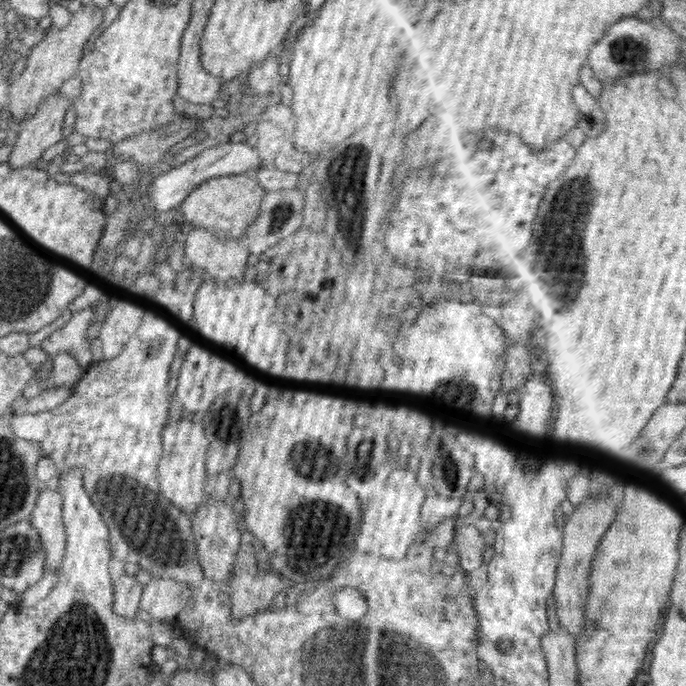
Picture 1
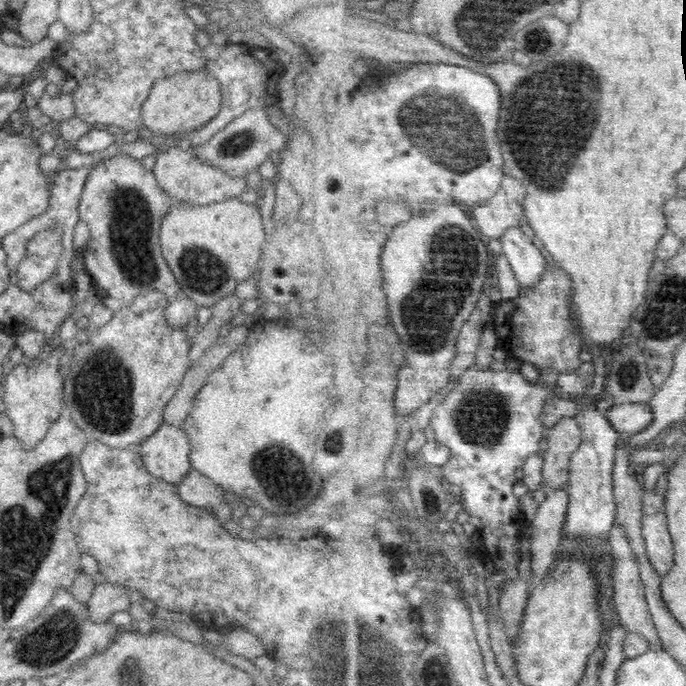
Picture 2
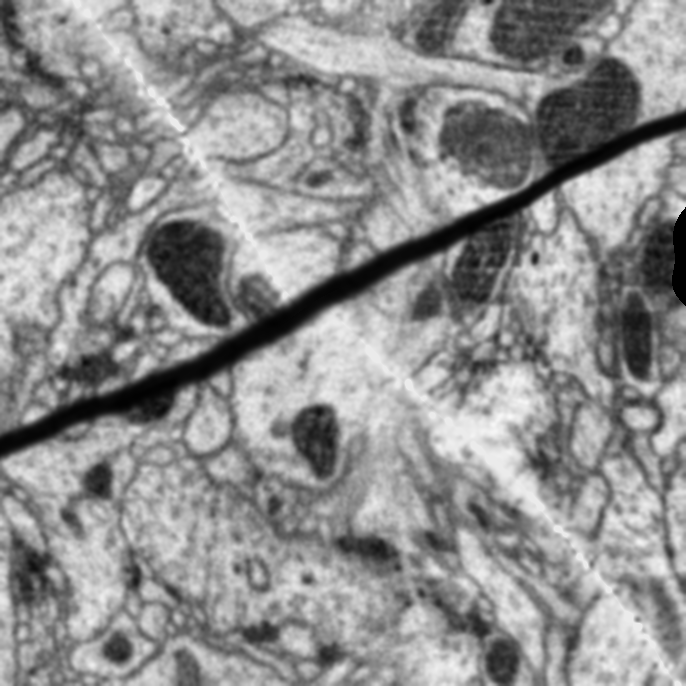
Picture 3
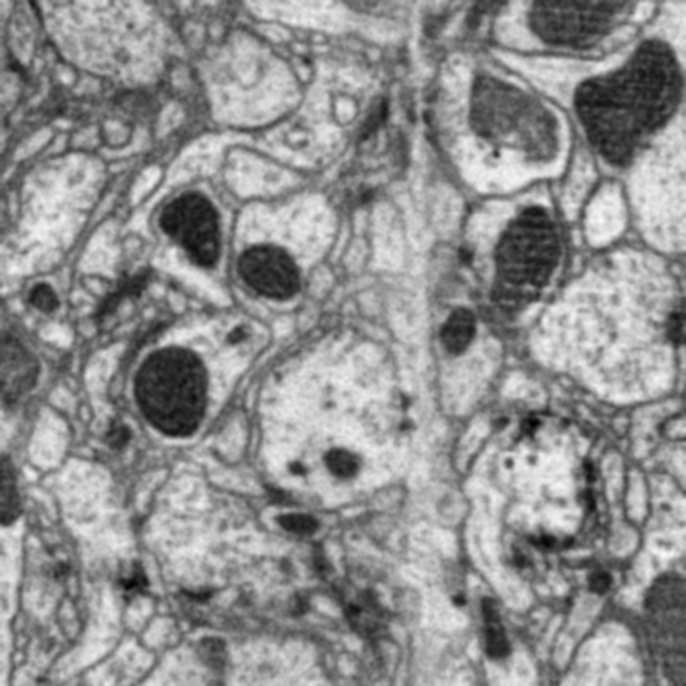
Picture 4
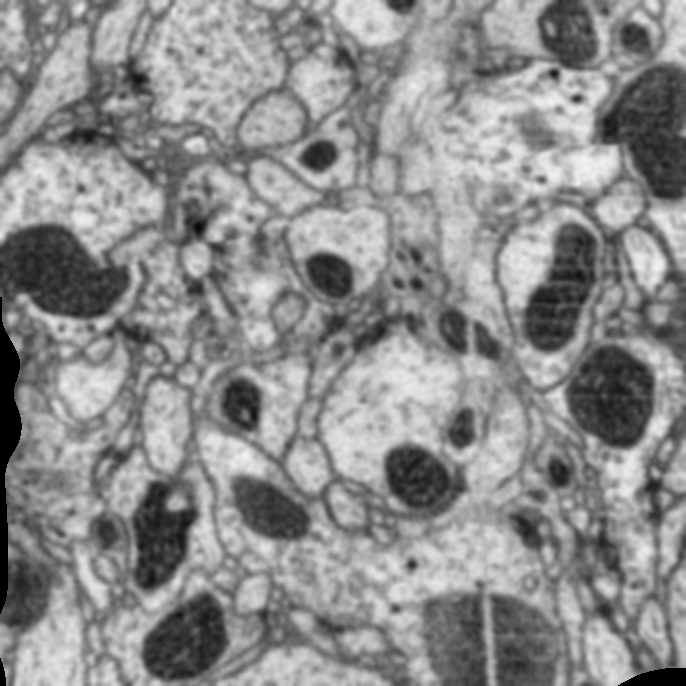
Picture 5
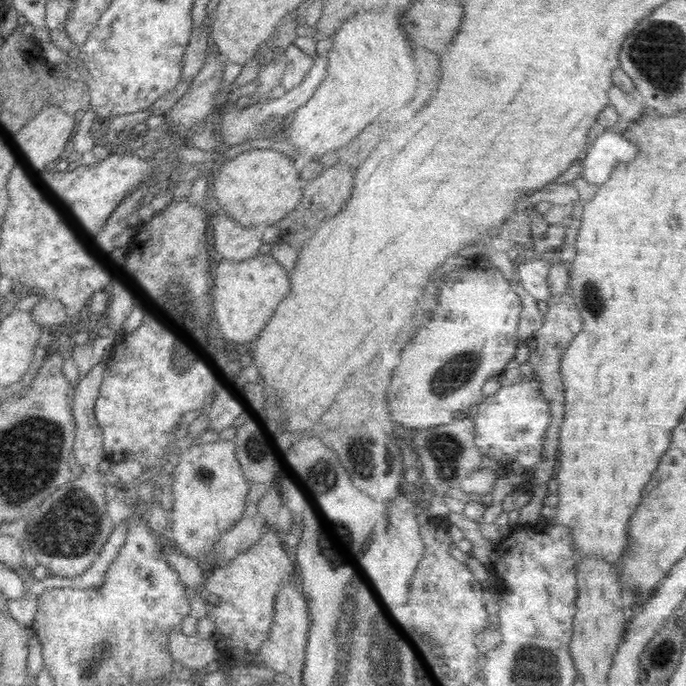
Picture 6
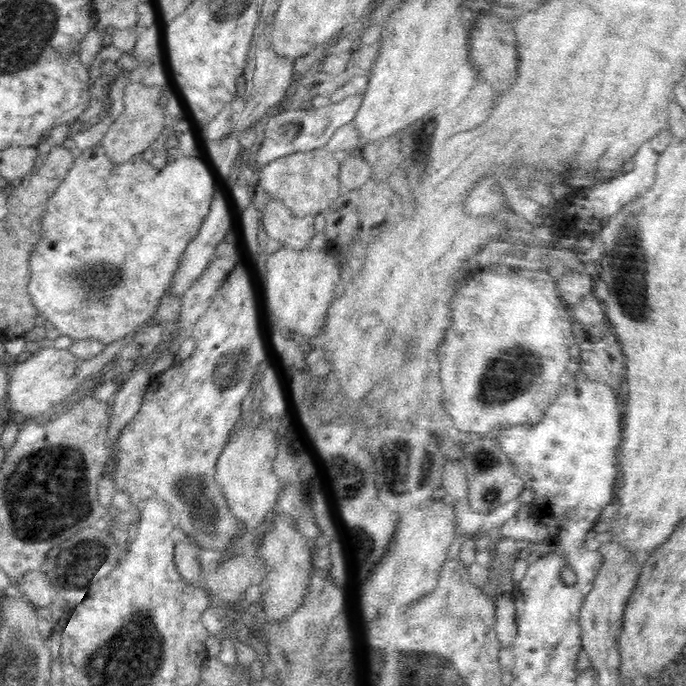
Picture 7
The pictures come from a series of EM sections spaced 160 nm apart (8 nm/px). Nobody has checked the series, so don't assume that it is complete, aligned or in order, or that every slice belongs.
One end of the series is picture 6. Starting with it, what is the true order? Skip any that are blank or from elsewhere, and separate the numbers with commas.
6, 7, 1, 5, 2, 3, 4

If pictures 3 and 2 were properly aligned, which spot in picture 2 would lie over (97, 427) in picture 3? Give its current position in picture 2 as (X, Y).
(54, 432)

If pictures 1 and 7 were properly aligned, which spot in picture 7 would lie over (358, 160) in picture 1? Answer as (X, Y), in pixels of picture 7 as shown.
(424, 133)

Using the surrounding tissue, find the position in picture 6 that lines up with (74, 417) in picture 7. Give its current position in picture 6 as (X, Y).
(42, 388)

